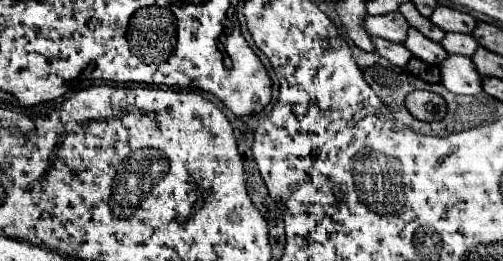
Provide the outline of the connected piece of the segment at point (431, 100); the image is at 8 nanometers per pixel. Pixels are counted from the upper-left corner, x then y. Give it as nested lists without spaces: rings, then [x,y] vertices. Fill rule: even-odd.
[[[413,91],[405,101],[409,113],[419,121],[441,121],[447,113],[445,99],[431,91]]]

